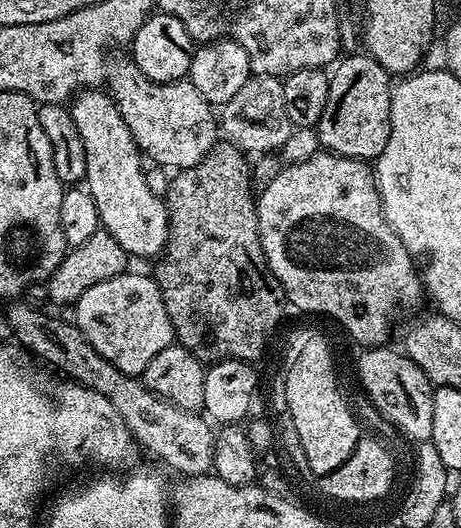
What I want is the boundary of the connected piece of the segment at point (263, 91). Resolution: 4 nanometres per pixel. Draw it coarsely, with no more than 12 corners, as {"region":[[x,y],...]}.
{"region":[[247,79],[218,125],[248,156],[282,151],[293,129],[283,79]]}

